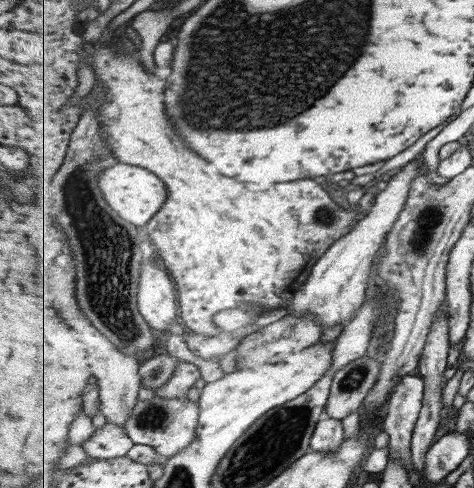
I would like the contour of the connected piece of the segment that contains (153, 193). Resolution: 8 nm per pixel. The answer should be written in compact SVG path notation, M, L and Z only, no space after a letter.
M117 164L117 168L107 168L109 172L103 172L101 176L101 189L108 203L125 220L129 220L135 226L146 226L151 218L163 208L167 202L167 184L161 180L157 174L151 172L148 168L141 166L131 166L131 164Z

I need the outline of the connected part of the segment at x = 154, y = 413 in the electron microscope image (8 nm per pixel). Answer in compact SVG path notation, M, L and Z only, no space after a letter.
M156 393L151 400L139 400L135 404L135 409L131 411L124 428L135 444L153 446L159 455L163 458L169 458L185 450L195 440L199 415L199 402L192 402L187 399L178 400L177 398L170 400L158 396Z

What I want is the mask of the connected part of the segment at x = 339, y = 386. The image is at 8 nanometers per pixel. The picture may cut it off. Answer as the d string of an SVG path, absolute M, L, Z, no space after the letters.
M367 354L343 366L336 373L326 412L331 418L343 420L351 412L360 412L369 391L378 382L381 362L369 358Z

